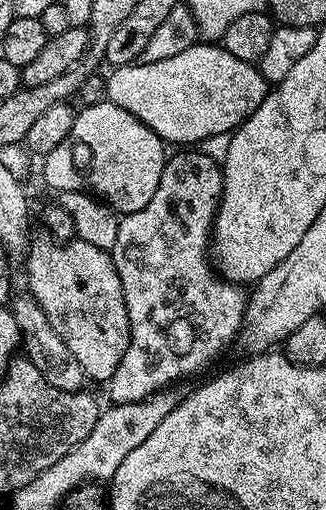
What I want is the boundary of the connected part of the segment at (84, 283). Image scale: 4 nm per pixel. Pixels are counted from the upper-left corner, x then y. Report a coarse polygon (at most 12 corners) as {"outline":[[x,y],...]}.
{"outline":[[76,238],[27,248],[36,298],[90,381],[129,345],[112,255]]}

